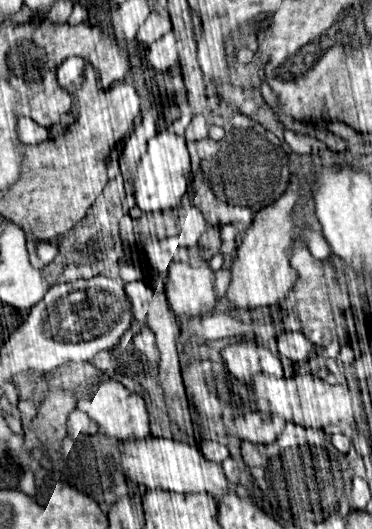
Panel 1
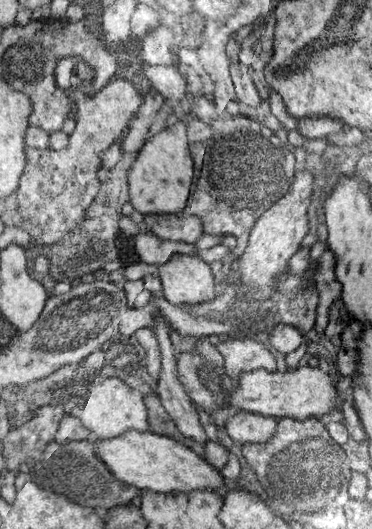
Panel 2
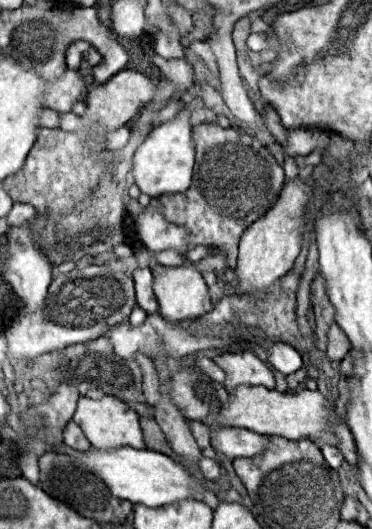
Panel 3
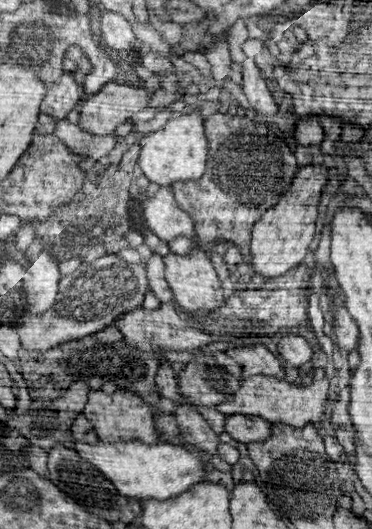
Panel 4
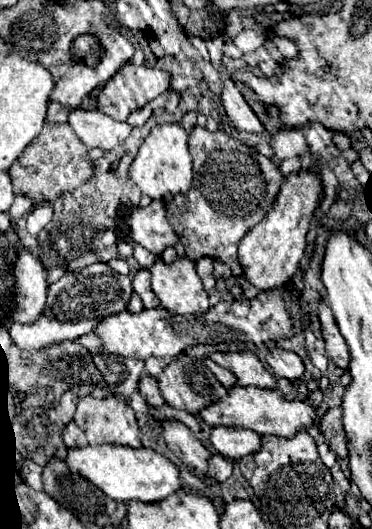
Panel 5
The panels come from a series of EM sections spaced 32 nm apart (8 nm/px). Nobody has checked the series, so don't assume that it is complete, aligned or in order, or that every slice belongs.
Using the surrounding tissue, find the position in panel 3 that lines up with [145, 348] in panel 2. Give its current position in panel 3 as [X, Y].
[141, 371]

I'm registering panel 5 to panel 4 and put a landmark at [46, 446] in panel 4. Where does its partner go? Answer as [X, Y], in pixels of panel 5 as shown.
[41, 457]

